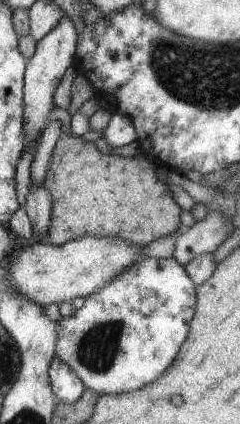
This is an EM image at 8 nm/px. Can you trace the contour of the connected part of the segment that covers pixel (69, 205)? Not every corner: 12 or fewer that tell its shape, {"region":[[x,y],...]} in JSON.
{"region":[[61,132],[44,240],[178,232],[154,165]]}

